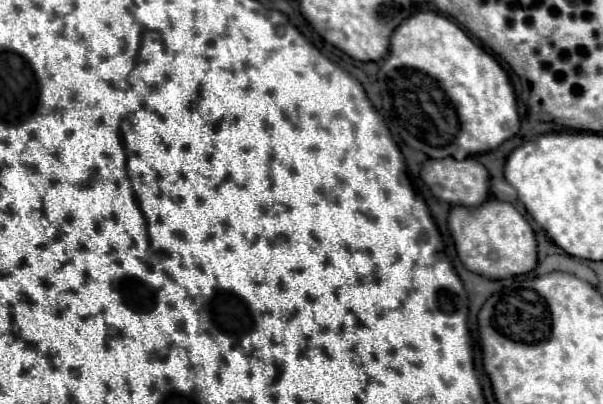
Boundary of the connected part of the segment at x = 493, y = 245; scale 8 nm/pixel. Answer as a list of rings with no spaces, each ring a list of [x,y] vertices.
[[[488,199],[482,207],[454,205],[448,215],[448,229],[464,267],[488,279],[506,279],[530,273],[536,267],[536,237],[530,223],[510,203]]]

